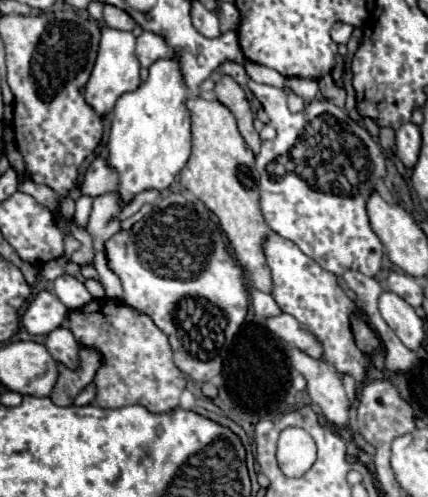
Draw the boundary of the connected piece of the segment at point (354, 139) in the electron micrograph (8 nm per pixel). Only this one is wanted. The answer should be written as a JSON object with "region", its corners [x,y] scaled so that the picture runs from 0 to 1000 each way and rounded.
{"region":[[[591,161],[577,173],[647,262],[638,282],[614,286],[600,314],[600,342],[610,350],[605,406],[629,459],[689,487],[783,555],[815,539],[876,555],[890,539],[895,491],[862,455],[853,406],[900,354],[890,298],[843,249],[825,245],[806,221],[769,201],[731,201],[713,221],[680,229],[657,177],[629,177]]]}

